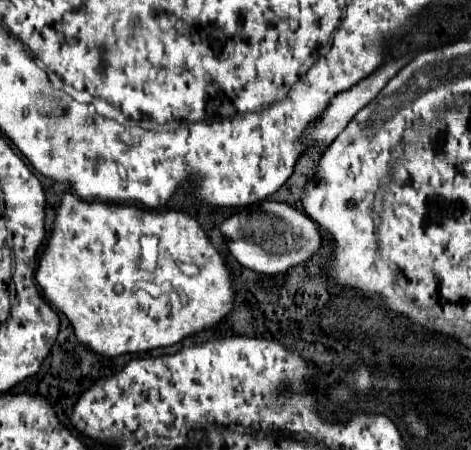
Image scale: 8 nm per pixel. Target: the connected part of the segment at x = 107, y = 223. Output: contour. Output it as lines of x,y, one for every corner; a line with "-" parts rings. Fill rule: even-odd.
72,190
64,192
56,206
52,236
40,256
36,280
46,300
66,314
78,342
106,358
174,346
188,336
216,326
232,312
232,300
236,300
232,274
196,214
182,208
168,208
166,212
146,210
136,204
88,202
-
164,292
176,292
180,302
170,302
170,298
164,298

